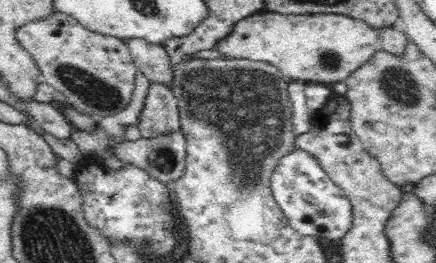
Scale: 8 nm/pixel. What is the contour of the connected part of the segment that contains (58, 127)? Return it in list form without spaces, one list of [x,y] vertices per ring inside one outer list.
[[[36,101],[34,104],[28,105],[27,109],[30,109],[32,116],[40,122],[44,130],[58,141],[68,141],[77,130],[77,127],[72,124],[72,120],[62,112],[62,109],[52,104]]]

